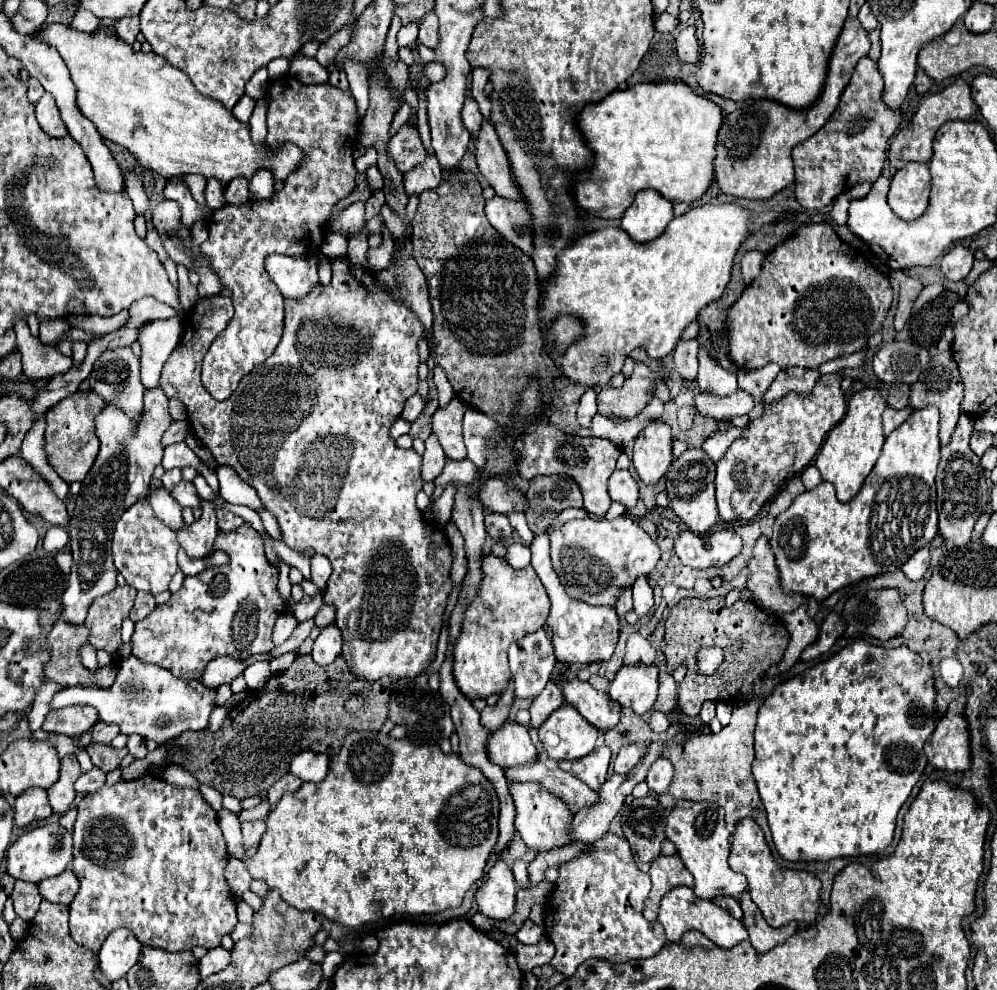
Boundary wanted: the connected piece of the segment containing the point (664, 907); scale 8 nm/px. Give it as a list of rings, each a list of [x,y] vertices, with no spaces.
[[[674,887],[672,891],[668,891],[664,897],[662,897],[662,903],[660,903],[660,915],[658,915],[658,921],[662,923],[664,931],[666,931],[666,939],[676,943],[680,941],[680,937],[690,931],[690,929],[696,929],[700,933],[704,933],[712,943],[716,943],[718,947],[734,947],[738,945],[740,941],[746,941],[748,939],[748,933],[742,925],[742,921],[736,921],[732,915],[728,915],[722,907],[714,905],[712,901],[706,901],[706,899],[698,899],[690,887]]]

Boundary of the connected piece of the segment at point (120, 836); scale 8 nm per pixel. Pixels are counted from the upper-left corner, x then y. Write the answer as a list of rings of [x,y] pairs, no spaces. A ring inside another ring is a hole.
[[[146,773],[144,777],[140,777],[136,781],[120,781],[112,787],[104,785],[94,793],[84,795],[78,803],[78,819],[74,823],[72,871],[76,873],[76,877],[80,881],[80,891],[76,893],[74,901],[70,903],[70,933],[72,933],[72,939],[78,945],[98,953],[98,949],[102,947],[102,943],[106,941],[110,931],[114,931],[118,927],[130,927],[130,931],[134,931],[136,939],[146,947],[158,947],[158,949],[164,949],[164,951],[190,951],[194,945],[202,945],[206,949],[218,947],[222,935],[232,933],[234,925],[238,923],[236,901],[234,901],[234,897],[228,889],[226,879],[224,879],[226,863],[228,863],[228,849],[226,849],[226,841],[224,841],[222,829],[220,829],[218,819],[216,819],[216,811],[202,799],[202,795],[196,789],[168,785],[164,779],[150,775],[150,773]]]

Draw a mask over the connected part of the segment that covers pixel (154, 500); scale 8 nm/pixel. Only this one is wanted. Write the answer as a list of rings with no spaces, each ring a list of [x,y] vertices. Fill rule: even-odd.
[[[152,481],[152,491],[148,495],[148,503],[152,505],[156,517],[166,523],[166,527],[170,527],[172,531],[180,531],[186,523],[182,519],[182,507],[178,505],[178,501],[174,501],[174,497],[160,487],[158,481]]]

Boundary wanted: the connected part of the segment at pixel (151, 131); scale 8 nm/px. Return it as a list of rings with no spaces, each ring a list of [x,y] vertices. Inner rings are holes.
[[[50,23],[32,37],[38,41],[46,41],[50,43],[50,47],[58,49],[62,59],[66,59],[66,67],[76,85],[78,111],[82,111],[82,115],[86,115],[86,119],[90,119],[96,125],[98,133],[106,141],[126,147],[130,155],[136,159],[140,169],[152,171],[162,177],[200,173],[206,179],[214,177],[220,179],[222,183],[230,183],[230,179],[240,175],[250,179],[256,169],[266,167],[274,173],[274,179],[282,181],[302,161],[302,153],[292,143],[280,145],[278,151],[274,153],[270,153],[264,145],[264,153],[258,153],[258,147],[250,139],[250,125],[236,121],[234,115],[226,111],[220,101],[200,95],[196,87],[190,83],[190,79],[182,71],[168,65],[160,55],[142,51],[134,53],[132,45],[118,39],[118,35],[106,25],[94,33],[82,33],[72,29],[70,25]]]

